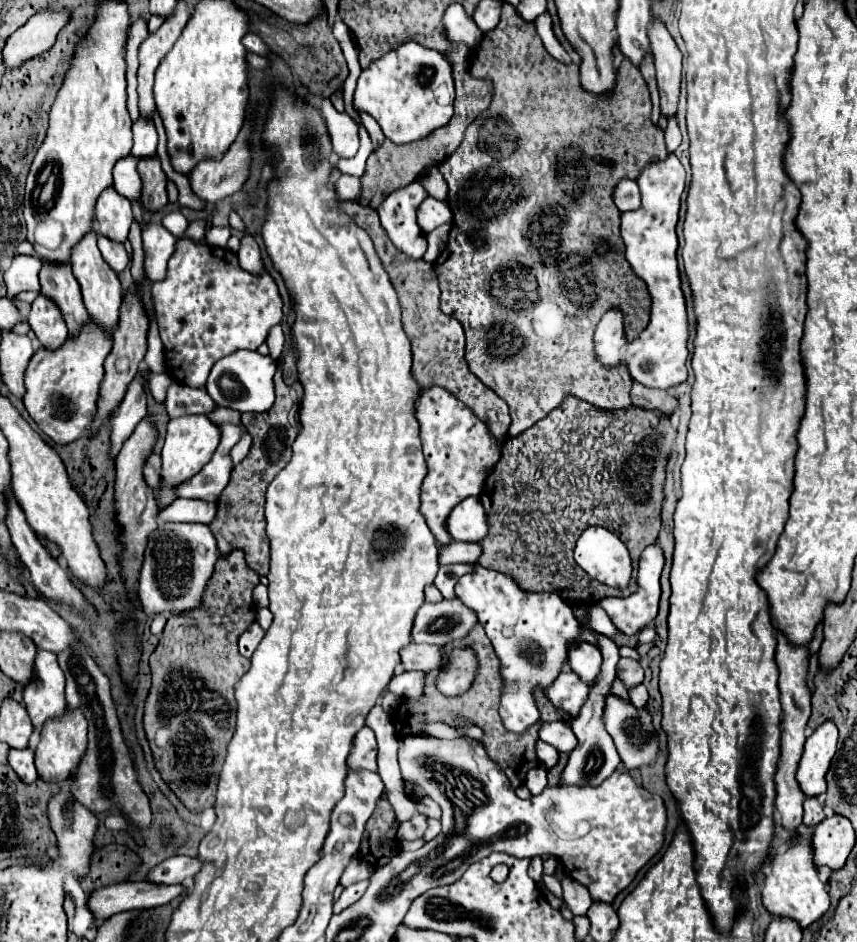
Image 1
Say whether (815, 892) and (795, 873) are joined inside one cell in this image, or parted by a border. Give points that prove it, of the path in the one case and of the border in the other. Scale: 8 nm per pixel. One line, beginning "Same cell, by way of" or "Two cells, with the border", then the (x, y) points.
Same cell, by way of (802, 886)

